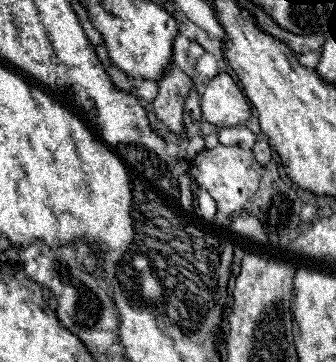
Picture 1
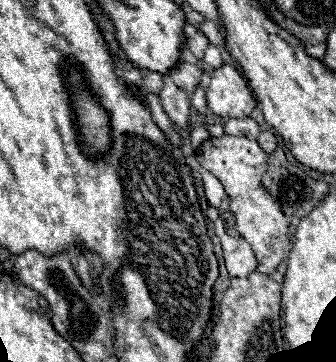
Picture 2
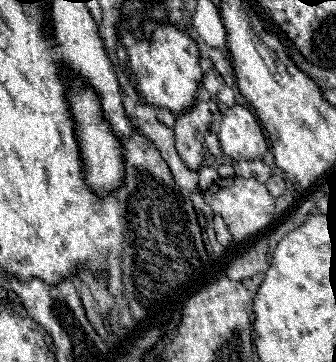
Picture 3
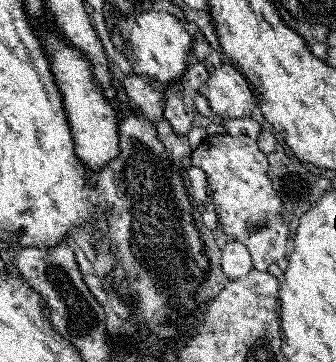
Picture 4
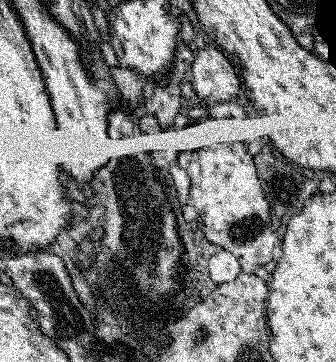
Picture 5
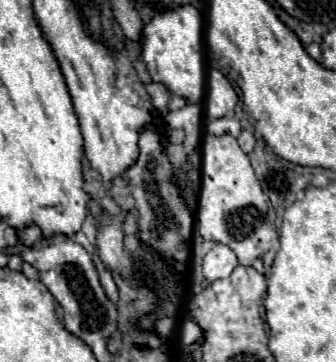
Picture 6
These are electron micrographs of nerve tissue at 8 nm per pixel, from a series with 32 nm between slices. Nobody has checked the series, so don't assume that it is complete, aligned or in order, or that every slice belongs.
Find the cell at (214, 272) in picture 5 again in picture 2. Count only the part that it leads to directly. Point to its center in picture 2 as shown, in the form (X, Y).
(240, 260)

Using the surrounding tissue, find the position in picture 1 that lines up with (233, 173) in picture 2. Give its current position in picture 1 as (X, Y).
(225, 187)

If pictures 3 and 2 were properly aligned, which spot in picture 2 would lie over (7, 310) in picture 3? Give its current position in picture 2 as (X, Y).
(3, 280)

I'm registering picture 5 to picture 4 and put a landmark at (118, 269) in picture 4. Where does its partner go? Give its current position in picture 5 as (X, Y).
(106, 277)

